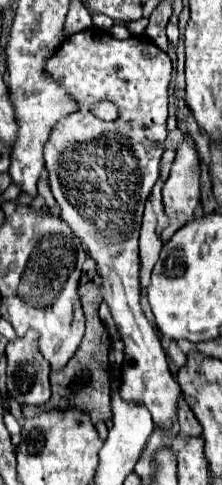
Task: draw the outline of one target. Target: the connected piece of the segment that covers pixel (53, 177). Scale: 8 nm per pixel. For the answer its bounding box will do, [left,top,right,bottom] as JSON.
[44,27,182,429]

